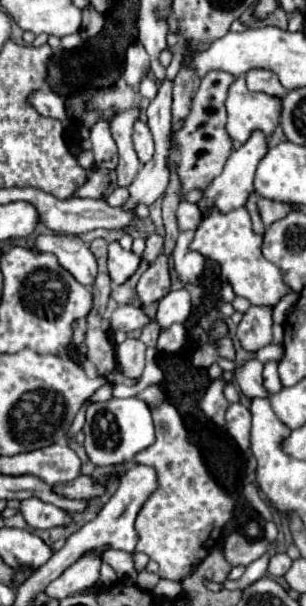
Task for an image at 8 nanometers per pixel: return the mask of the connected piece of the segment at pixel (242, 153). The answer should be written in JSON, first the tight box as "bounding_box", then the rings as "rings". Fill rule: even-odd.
{"bounding_box":[198,130,270,212],"rings":[[[254,130],[252,136],[238,150],[232,150],[222,174],[212,180],[212,184],[204,192],[204,198],[198,202],[202,212],[204,212],[204,208],[208,208],[208,204],[216,204],[216,208],[220,208],[220,212],[230,212],[232,208],[240,208],[246,204],[248,194],[254,190],[252,182],[254,182],[256,166],[268,152],[268,142],[270,142],[270,136],[266,136],[262,130]]]}

